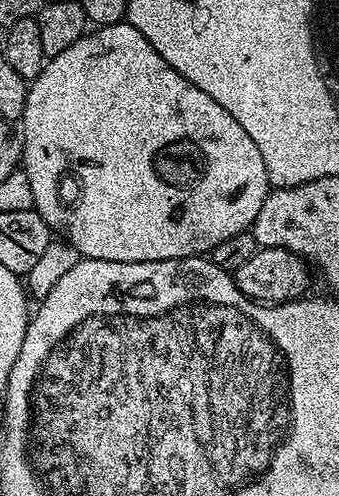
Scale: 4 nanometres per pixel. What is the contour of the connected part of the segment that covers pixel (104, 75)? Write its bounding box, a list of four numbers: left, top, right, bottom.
[20,20,272,262]

